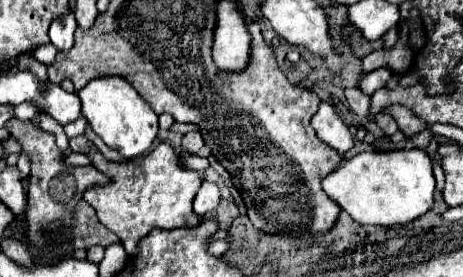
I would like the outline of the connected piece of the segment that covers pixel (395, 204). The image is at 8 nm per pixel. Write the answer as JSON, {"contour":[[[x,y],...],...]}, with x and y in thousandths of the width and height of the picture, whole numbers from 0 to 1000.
{"contour":[[[914,542],[780,549],[737,585],[737,599],[698,650],[698,686],[775,809],[857,816],[931,758],[940,643],[931,570]]]}

